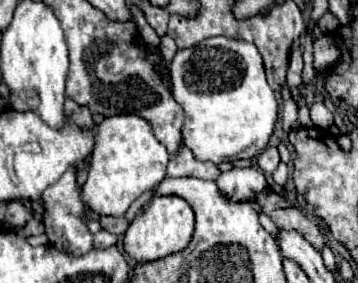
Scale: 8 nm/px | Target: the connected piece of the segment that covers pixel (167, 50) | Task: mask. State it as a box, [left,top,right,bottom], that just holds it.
[160,35,178,63]

